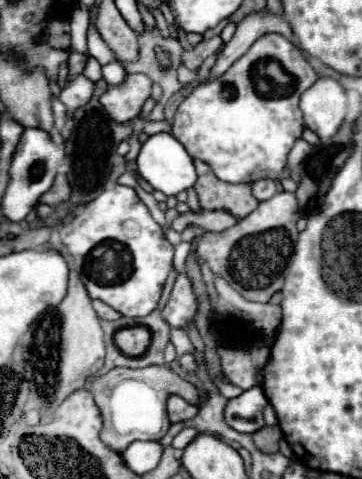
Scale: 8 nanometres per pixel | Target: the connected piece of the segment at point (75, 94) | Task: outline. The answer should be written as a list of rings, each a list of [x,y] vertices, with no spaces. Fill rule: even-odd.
[[[77,74],[65,82],[59,98],[69,110],[77,110],[79,106],[89,102],[91,94],[93,94],[93,82],[87,80],[83,74]]]

